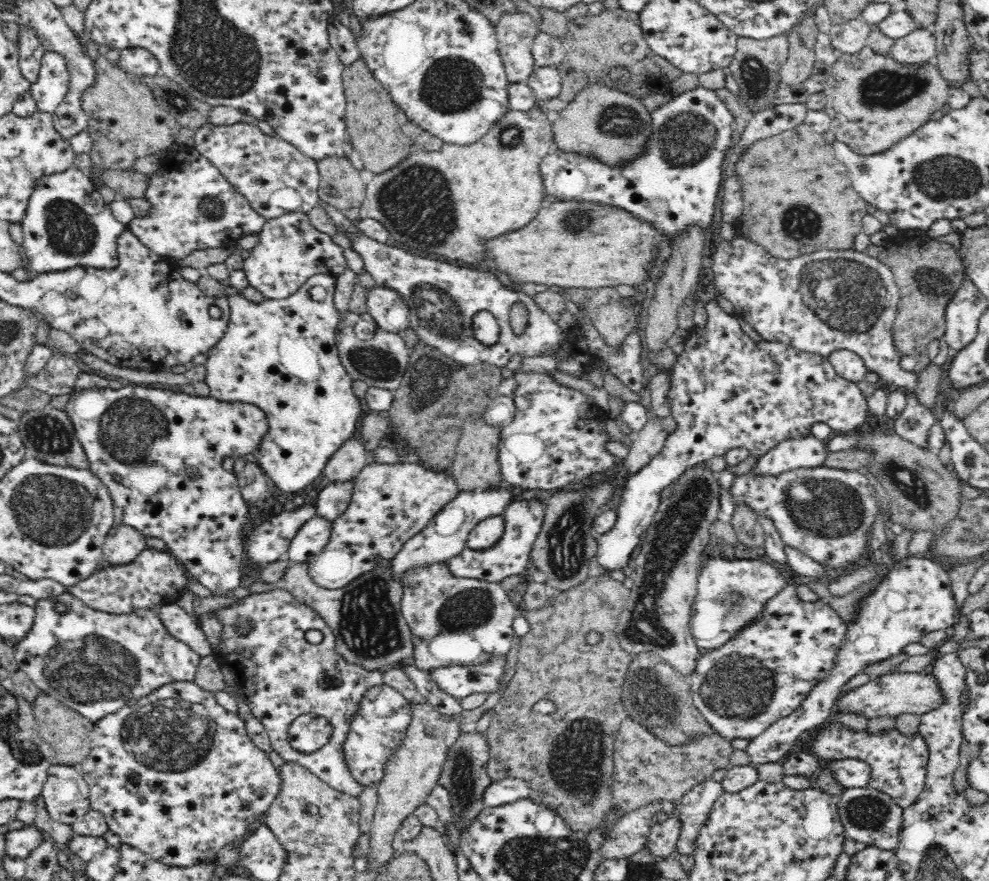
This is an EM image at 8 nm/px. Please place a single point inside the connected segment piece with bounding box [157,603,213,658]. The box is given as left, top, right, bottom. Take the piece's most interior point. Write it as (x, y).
(177, 622)

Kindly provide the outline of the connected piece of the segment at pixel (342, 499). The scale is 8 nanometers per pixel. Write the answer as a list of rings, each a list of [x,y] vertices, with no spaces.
[[[353,480],[334,482],[325,486],[315,502],[316,515],[334,523],[350,504],[353,493]]]

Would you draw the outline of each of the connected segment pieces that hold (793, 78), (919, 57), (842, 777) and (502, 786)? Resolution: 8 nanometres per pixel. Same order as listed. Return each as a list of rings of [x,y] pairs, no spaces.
[[[797,29],[788,33],[787,38],[789,56],[779,72],[781,83],[790,87],[798,87],[811,76],[815,64],[815,52],[802,44]]]
[[[919,27],[906,37],[896,39],[889,54],[896,62],[904,65],[922,65],[935,61],[937,51],[934,36],[927,29]]]
[[[844,759],[830,761],[824,766],[824,769],[830,769],[834,779],[846,788],[866,788],[870,782],[870,772],[872,767],[858,759]]]
[[[505,778],[499,781],[492,781],[490,786],[484,790],[485,807],[498,807],[512,804],[529,798],[529,786],[525,780],[519,778]]]

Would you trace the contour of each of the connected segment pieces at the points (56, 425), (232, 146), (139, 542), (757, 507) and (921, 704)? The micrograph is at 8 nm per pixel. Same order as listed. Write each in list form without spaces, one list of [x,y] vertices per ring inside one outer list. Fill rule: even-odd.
[[[46,406],[42,410],[23,412],[17,422],[18,432],[22,443],[24,443],[27,457],[34,457],[54,466],[72,466],[74,468],[88,469],[88,457],[84,453],[66,411]]]
[[[237,122],[230,126],[208,124],[195,131],[194,148],[243,194],[250,206],[266,220],[289,212],[307,213],[320,202],[317,162],[276,135],[266,135],[257,125]]]
[[[115,525],[106,536],[103,545],[103,560],[110,565],[128,565],[145,549],[149,540],[138,530],[125,525]]]
[[[818,466],[794,468],[778,476],[751,474],[750,471],[734,478],[730,493],[734,497],[734,506],[748,505],[758,516],[766,516],[774,521],[777,532],[786,546],[810,556],[824,568],[832,569],[856,567],[856,563],[862,560],[867,552],[868,529],[874,525],[879,510],[874,488],[861,470],[838,470]]]
[[[931,668],[924,672],[894,672],[871,678],[869,682],[842,693],[837,702],[839,712],[855,712],[872,720],[876,716],[919,714],[937,709],[945,701]]]

